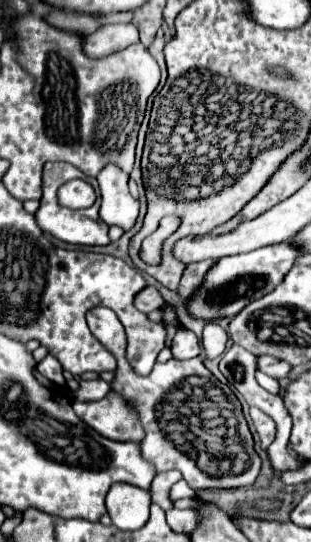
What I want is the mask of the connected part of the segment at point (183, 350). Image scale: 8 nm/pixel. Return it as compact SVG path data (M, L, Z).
M179 328L171 342L171 352L173 352L173 358L177 360L189 360L189 358L199 356L201 350L199 350L197 336L187 328Z

